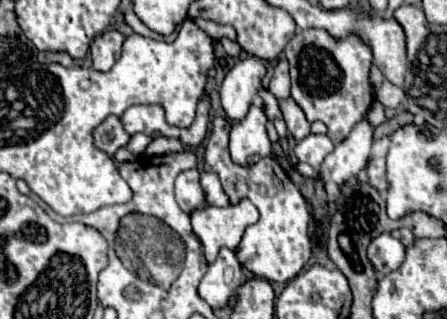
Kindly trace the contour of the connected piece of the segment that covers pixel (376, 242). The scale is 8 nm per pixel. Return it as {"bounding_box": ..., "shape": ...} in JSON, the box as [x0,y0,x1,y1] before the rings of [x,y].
{"bounding_box":[368,234,406,274],"shape":[[[380,234],[368,246],[368,260],[378,274],[388,274],[400,268],[406,256],[406,246],[392,234]]]}

